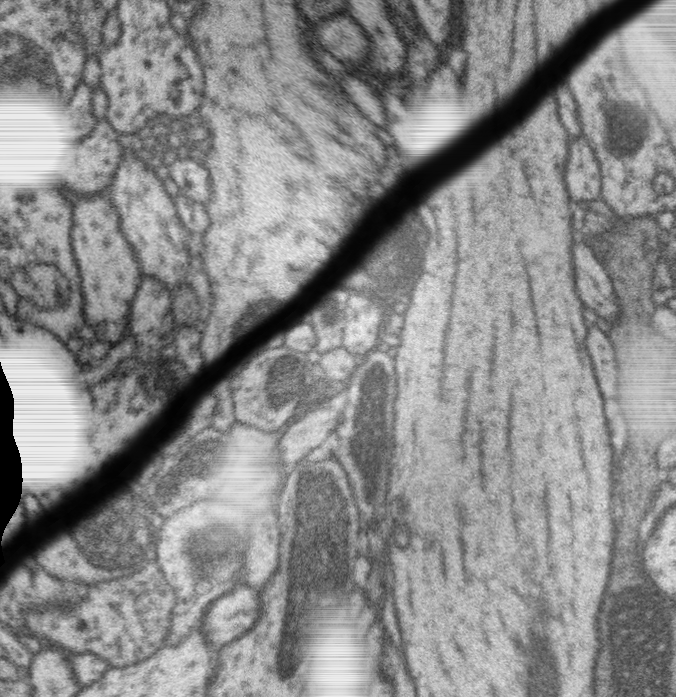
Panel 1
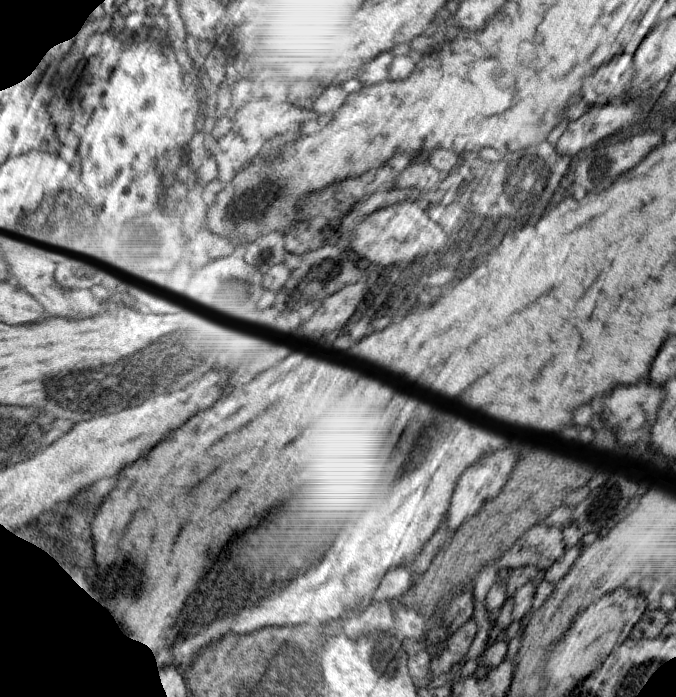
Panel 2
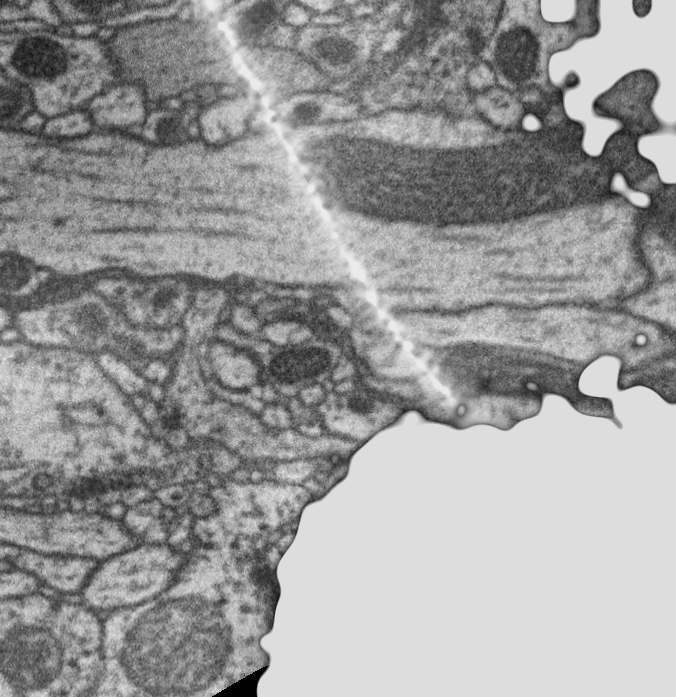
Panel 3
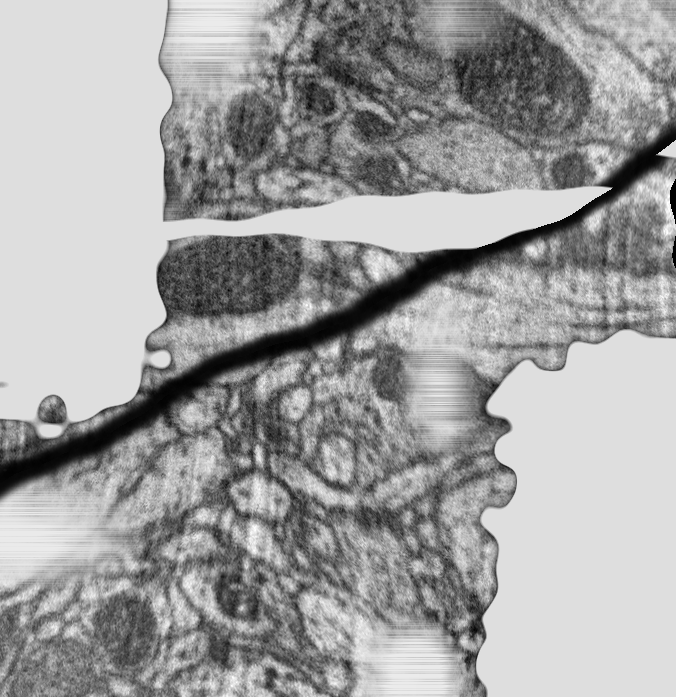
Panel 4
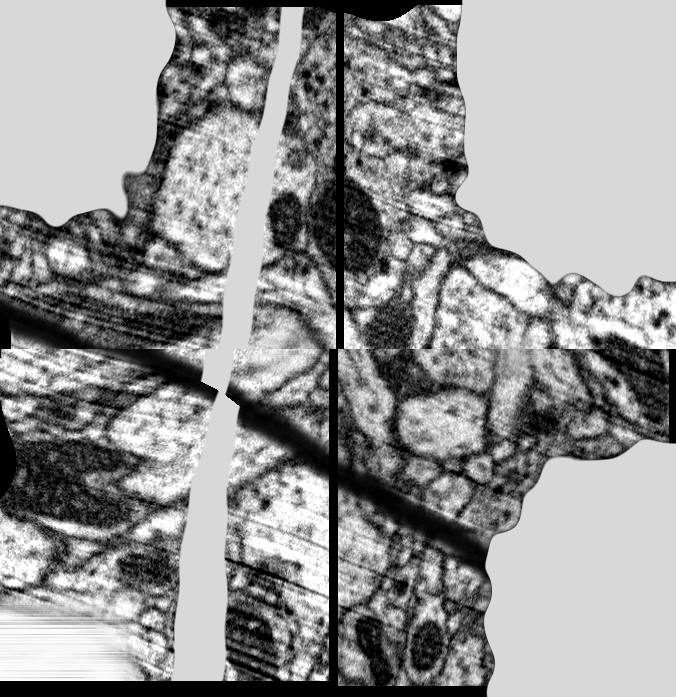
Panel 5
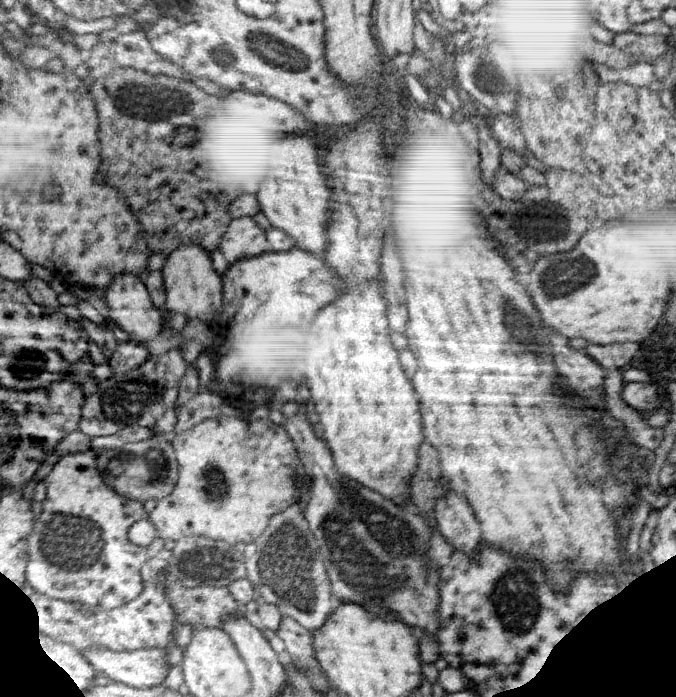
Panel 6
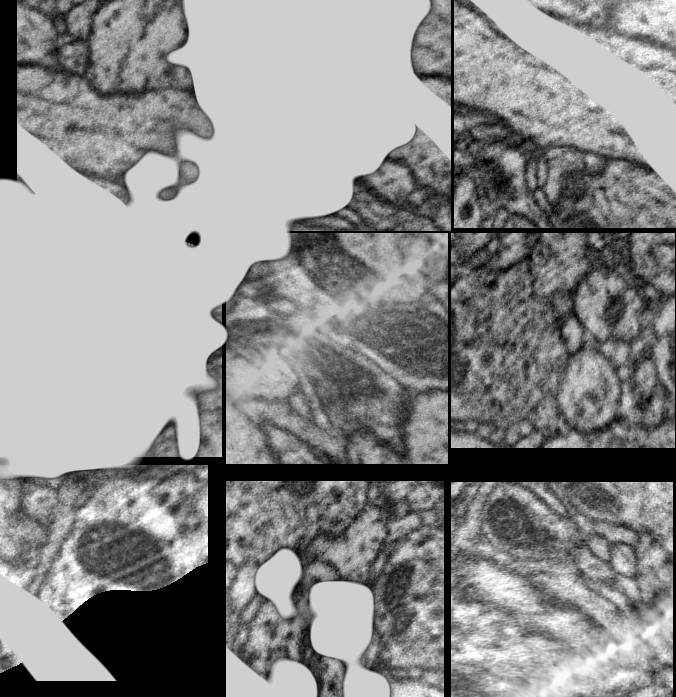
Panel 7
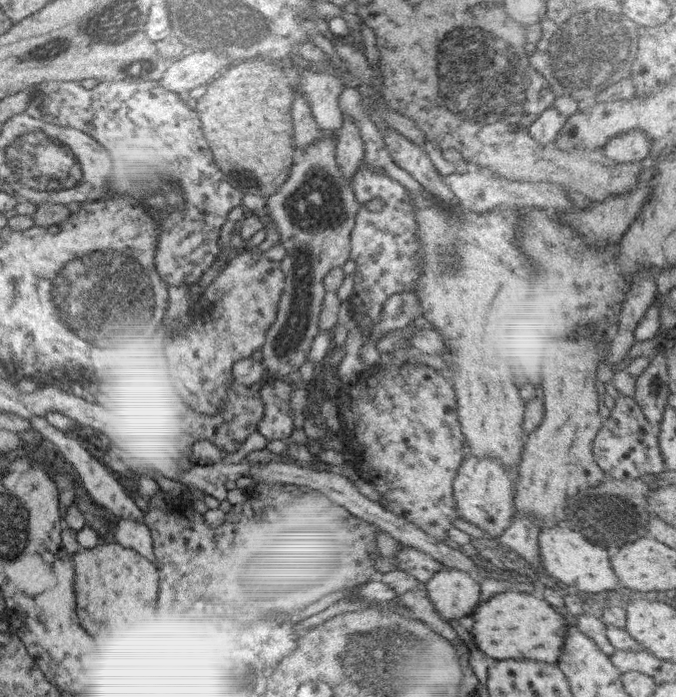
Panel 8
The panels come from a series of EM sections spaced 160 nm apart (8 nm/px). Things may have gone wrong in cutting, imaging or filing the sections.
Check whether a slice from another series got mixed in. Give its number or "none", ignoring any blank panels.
8

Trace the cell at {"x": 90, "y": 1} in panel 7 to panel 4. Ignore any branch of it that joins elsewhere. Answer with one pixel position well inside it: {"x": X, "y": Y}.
{"x": 291, "y": 405}

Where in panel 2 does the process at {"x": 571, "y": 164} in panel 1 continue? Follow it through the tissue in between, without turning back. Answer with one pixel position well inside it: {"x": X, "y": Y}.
{"x": 630, "y": 412}

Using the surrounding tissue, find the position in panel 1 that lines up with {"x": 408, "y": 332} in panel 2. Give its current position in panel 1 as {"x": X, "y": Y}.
{"x": 422, "y": 274}

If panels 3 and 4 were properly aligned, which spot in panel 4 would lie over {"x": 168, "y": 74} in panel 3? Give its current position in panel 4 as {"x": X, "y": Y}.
{"x": 423, "y": 163}

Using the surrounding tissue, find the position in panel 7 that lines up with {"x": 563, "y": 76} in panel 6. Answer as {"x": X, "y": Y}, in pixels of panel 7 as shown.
{"x": 474, "y": 576}

